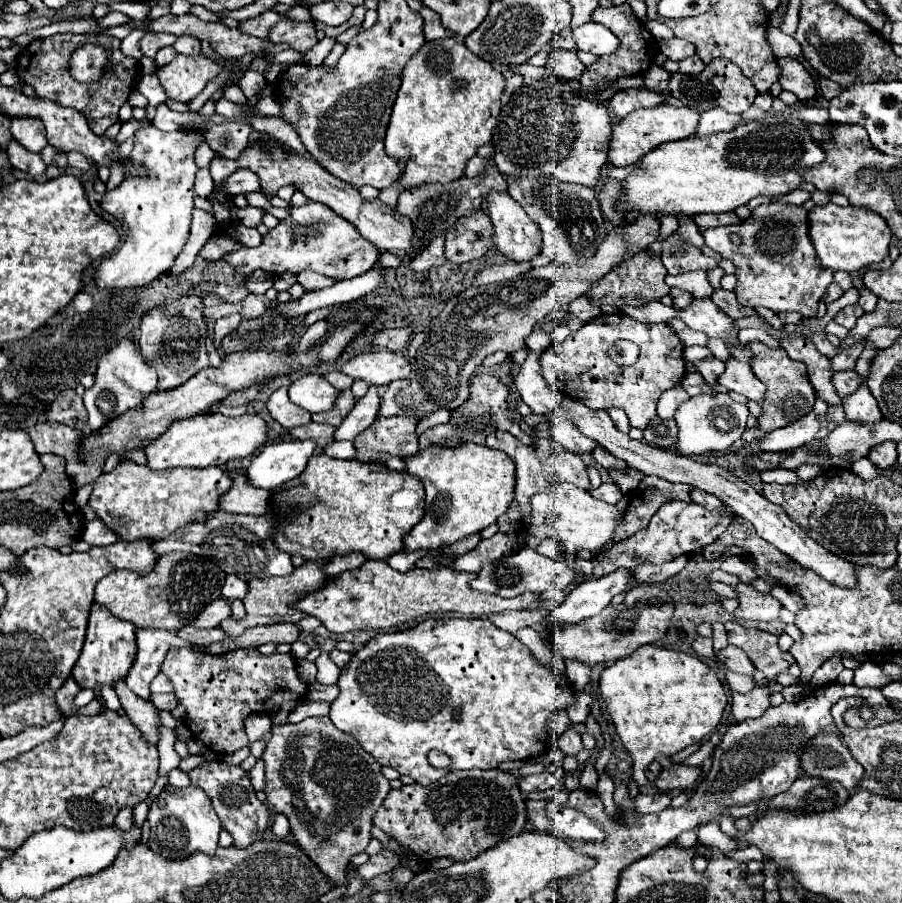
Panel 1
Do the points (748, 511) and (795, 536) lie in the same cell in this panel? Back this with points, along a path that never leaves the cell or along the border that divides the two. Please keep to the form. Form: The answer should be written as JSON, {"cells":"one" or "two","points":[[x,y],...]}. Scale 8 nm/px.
{"cells":"one","points":[[771,530]]}

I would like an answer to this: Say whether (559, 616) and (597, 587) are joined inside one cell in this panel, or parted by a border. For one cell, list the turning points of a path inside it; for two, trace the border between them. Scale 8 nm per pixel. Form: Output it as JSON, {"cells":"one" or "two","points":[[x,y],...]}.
{"cells":"one","points":[[575,598]]}

